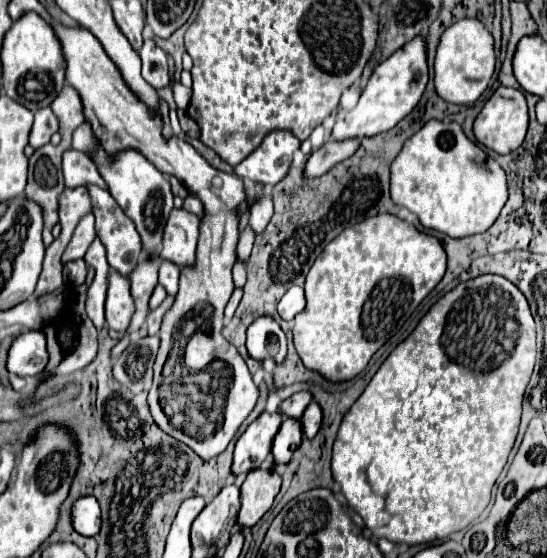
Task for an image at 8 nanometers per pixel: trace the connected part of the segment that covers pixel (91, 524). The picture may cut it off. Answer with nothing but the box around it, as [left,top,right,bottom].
[73,496,101,536]

